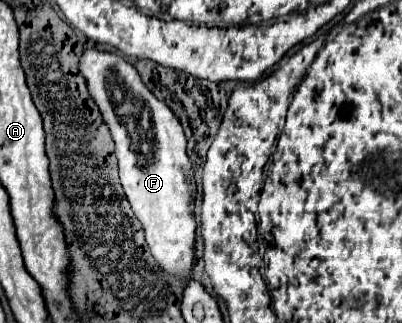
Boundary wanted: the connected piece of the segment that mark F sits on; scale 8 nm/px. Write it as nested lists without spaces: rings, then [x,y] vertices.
[[[85,49],[79,57],[79,73],[83,75],[89,95],[99,107],[103,121],[107,123],[111,137],[115,141],[115,155],[119,161],[119,177],[125,189],[125,195],[131,203],[133,213],[143,223],[147,245],[155,257],[155,261],[167,273],[191,273],[195,261],[195,179],[193,169],[189,167],[189,157],[185,153],[185,133],[179,119],[171,113],[171,109],[159,101],[141,81],[137,69],[125,61],[121,55],[105,53],[97,49]]]

